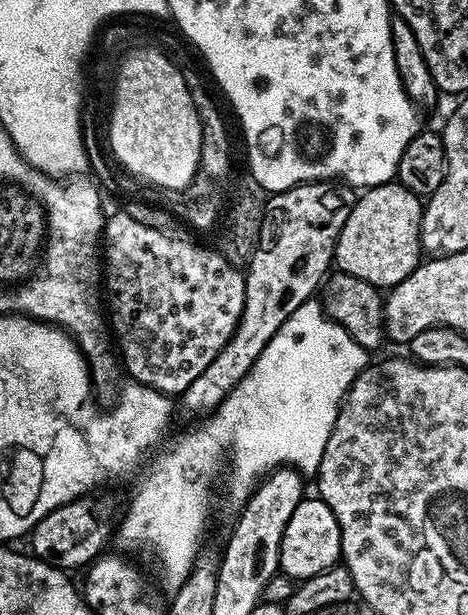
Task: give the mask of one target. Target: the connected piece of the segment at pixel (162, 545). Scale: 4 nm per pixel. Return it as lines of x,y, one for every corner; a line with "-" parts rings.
311,298
305,300
301,306
295,310
284,322
284,326
280,326
280,330
276,330
276,334
268,342
268,346
264,346
264,350
260,354
260,358
256,358
256,362
252,366
252,370
243,380
235,386
227,396
223,404
214,409
205,417
203,424
195,426
191,432
186,432
178,440
178,445
171,452
166,452
154,464
154,469
143,478
138,484
138,493
131,498
130,504
125,509
124,515
120,520
120,527
117,529
117,539
122,539
122,544
126,548
151,548
154,556
170,571
171,589
177,590
188,578
188,574
194,568
194,562
200,555
198,547
202,544
202,539
206,536
206,523
210,520
210,491
214,488
214,479
222,472
222,467
226,464
226,455
230,452
230,496
237,502
245,502
250,499
250,493
258,487
260,481
275,468
283,466
293,466
297,471
301,472
303,477
314,478
318,475
318,467
324,458
324,446
328,446
328,438
334,429
334,423
338,417
338,410
342,407
342,402
346,398
354,380
363,370
368,367
368,352
350,337
349,333
341,327
340,324
331,320
321,303
317,299

